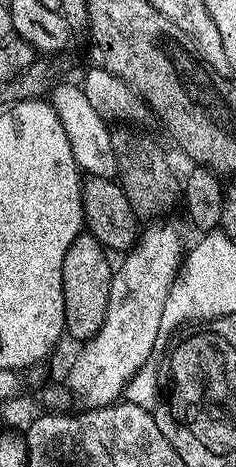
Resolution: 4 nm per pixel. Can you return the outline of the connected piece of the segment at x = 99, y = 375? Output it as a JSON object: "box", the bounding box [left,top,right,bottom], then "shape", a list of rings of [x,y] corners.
{"box":[64,217,184,408],"shape":[[[158,217],[141,228],[138,241],[134,248],[121,256],[122,264],[113,268],[114,276],[110,282],[108,293],[108,305],[104,313],[104,325],[90,339],[85,340],[82,352],[74,359],[70,367],[70,376],[64,380],[69,394],[74,395],[82,402],[83,408],[107,407],[115,402],[125,392],[126,387],[132,381],[132,377],[140,368],[151,362],[150,354],[158,343],[158,334],[162,331],[164,320],[162,310],[164,301],[168,297],[171,285],[178,278],[178,272],[184,258],[184,246],[182,247],[182,235],[174,223],[169,223],[169,218]]]}

